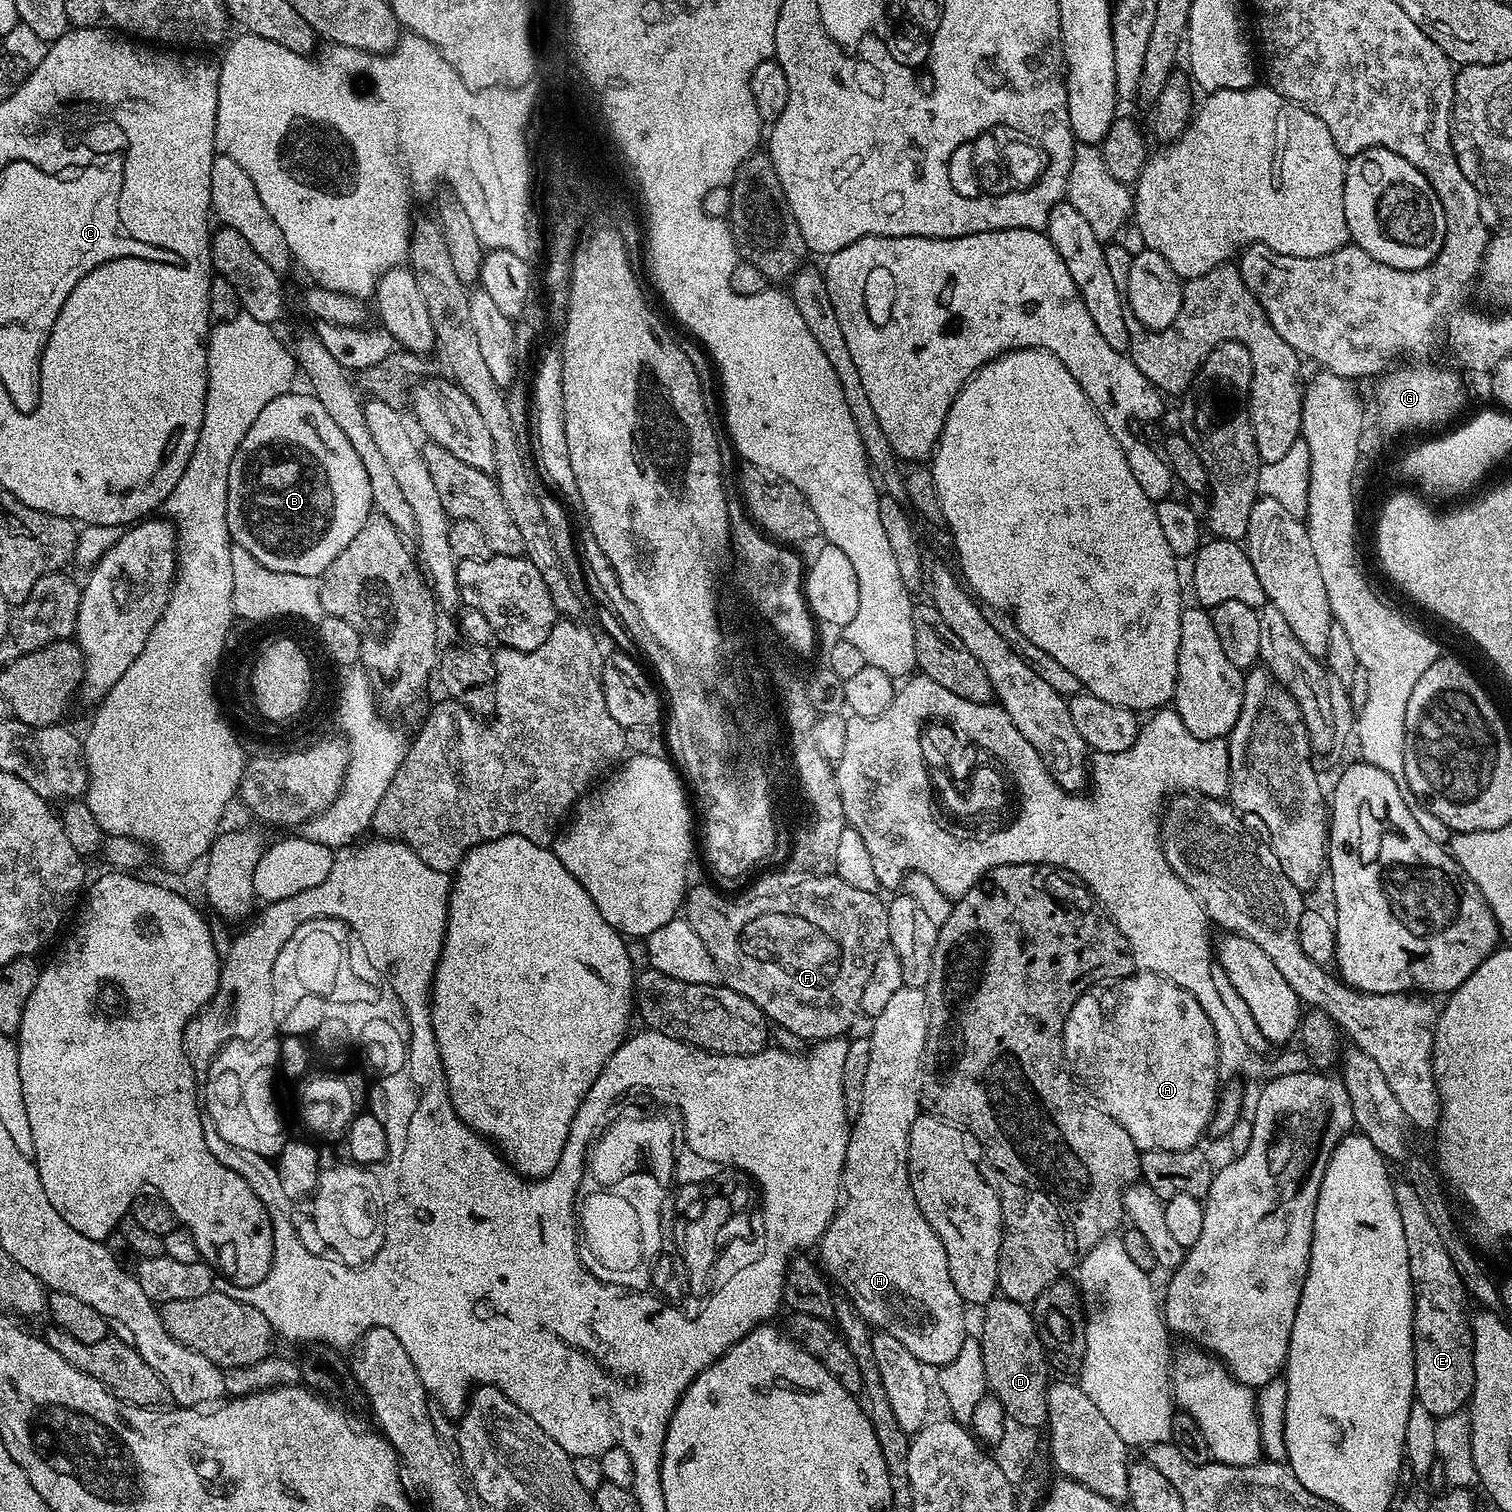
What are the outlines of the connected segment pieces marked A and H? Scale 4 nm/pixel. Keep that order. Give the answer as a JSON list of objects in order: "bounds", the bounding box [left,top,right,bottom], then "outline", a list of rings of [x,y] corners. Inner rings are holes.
[{"bounds":[1064,970,1222,1152],"outline":[[[1136,970],[1131,976],[1121,976],[1120,979],[1105,983],[1103,986],[1093,986],[1080,995],[1078,1002],[1074,1002],[1074,1006],[1068,1012],[1068,1017],[1064,1019],[1064,1030],[1065,1061],[1073,1062],[1072,1060],[1076,1060],[1076,1068],[1074,1064],[1075,1075],[1081,1081],[1084,1079],[1088,1083],[1089,1089],[1087,1088],[1087,1091],[1090,1093],[1091,1099],[1123,1126],[1126,1134],[1130,1134],[1136,1148],[1139,1148],[1141,1152],[1190,1150],[1201,1143],[1199,1141],[1200,1135],[1209,1131],[1212,1115],[1216,1113],[1222,1073],[1218,1042],[1214,1038],[1214,1026],[1210,1026],[1210,1018],[1206,1018],[1206,1012],[1202,1010],[1202,1006],[1198,1006],[1198,998],[1194,998],[1194,994],[1182,990],[1182,986],[1170,982],[1165,976],[1155,976],[1152,972]]]},{"bounds":[818,988,966,1366],"outline":[[[923,988],[896,991],[882,1014],[878,1014],[871,1024],[872,1032],[868,1036],[870,1066],[866,1066],[866,1082],[862,1082],[860,1111],[855,1113],[848,1134],[842,1199],[830,1226],[826,1226],[819,1238],[818,1260],[834,1284],[836,1279],[835,1287],[844,1291],[841,1293],[876,1332],[898,1338],[898,1342],[902,1342],[902,1346],[906,1346],[906,1350],[910,1350],[921,1364],[943,1366],[954,1362],[958,1350],[962,1350],[964,1345],[966,1305],[958,1290],[954,1290],[954,1282],[950,1282],[946,1250],[930,1222],[926,1222],[908,1177],[908,1131],[922,1112],[920,1081],[928,1046],[927,991]]]}]

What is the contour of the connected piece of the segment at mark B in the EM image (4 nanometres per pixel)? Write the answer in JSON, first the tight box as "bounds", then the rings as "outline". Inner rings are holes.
{"bounds":[226,390,373,578],"outline":[[[299,390],[266,402],[254,426],[246,430],[234,462],[230,462],[226,522],[233,541],[270,570],[319,578],[326,566],[354,542],[354,534],[362,530],[373,512],[370,478],[366,478],[362,458],[354,454],[346,434],[326,414],[326,406],[311,394],[303,396]]]}

